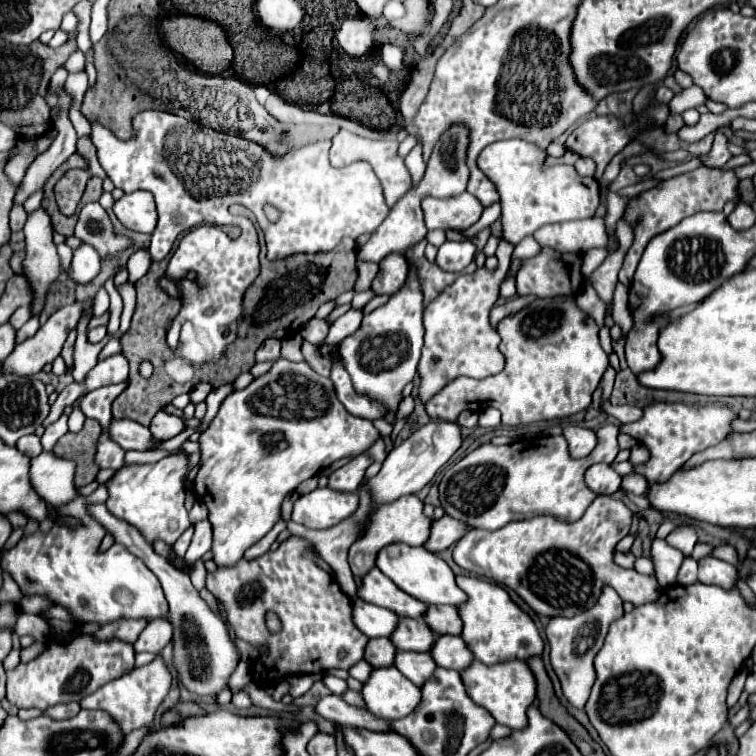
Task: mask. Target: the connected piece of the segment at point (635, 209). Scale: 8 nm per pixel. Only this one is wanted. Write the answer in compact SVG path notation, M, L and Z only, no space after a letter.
M702 166L698 170L692 170L692 172L674 176L670 180L664 180L660 186L656 186L650 192L642 192L626 208L626 218L630 220L630 224L634 228L634 244L626 252L624 266L620 270L618 280L624 286L630 286L632 276L634 276L634 270L636 270L636 266L640 262L640 256L642 256L646 244L654 236L658 236L658 234L674 228L680 220L684 220L686 216L692 216L696 212L722 212L724 202L738 198L736 196L736 186L738 186L738 178L736 178L736 174L732 170L722 172L720 168Z

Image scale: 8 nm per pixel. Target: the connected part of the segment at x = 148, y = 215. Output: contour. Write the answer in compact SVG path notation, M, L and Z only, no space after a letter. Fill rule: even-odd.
M136 190L130 194L124 194L114 204L114 214L118 220L134 232L152 232L156 224L156 204L154 196L146 190Z

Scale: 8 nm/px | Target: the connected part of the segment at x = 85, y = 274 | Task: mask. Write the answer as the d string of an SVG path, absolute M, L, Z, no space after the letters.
M82 244L82 248L78 248L78 250L74 252L70 278L72 278L74 282L86 284L86 282L90 282L98 272L100 272L100 256L98 256L98 252L96 252L94 248L90 248L90 244Z

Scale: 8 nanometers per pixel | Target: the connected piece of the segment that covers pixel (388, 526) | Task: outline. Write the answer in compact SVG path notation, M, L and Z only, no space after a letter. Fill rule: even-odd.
M414 494L412 496L402 496L398 498L394 504L384 504L382 508L378 508L372 518L370 518L370 524L366 528L366 536L362 536L358 542L354 542L350 546L350 552L348 552L348 564L350 564L350 570L356 578L362 578L366 576L366 572L370 572L370 568L374 568L374 560L376 560L376 554L388 546L388 544L394 544L394 542L404 542L408 546L424 546L426 540L430 538L430 528L432 528L432 520L424 514L424 504L422 500L418 500Z

